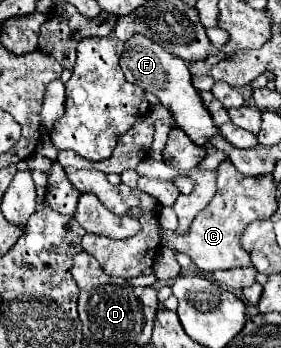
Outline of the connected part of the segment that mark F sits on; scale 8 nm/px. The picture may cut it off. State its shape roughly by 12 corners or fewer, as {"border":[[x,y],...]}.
{"border":[[147,36],[125,42],[121,68],[159,98],[199,146],[217,132],[189,68]]}

